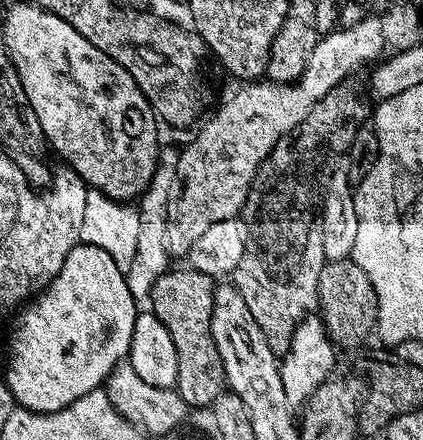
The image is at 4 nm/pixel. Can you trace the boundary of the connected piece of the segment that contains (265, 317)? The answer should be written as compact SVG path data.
M347 82L338 84L326 97L310 109L310 113L296 126L295 131L283 135L267 157L252 182L252 192L244 203L242 218L251 226L251 235L245 253L237 267L230 274L233 287L242 293L242 301L254 313L254 321L258 321L258 329L266 333L270 349L277 357L283 357L296 332L296 327L304 319L309 318L318 307L318 273L322 273L325 258L322 245L322 225L320 212L324 205L324 192L339 155L349 154L354 133L370 115L370 103L362 96L356 95Z

